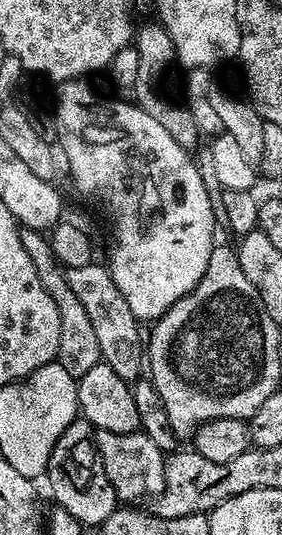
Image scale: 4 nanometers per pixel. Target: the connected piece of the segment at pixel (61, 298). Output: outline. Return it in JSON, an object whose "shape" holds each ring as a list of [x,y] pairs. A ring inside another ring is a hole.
{"shape":[[[22,229],[20,243],[24,243],[24,251],[28,251],[28,259],[32,259],[32,267],[36,267],[36,275],[52,295],[52,303],[56,303],[56,311],[60,311],[60,347],[58,348],[57,364],[68,371],[76,379],[88,375],[92,367],[96,367],[102,361],[100,342],[96,339],[96,330],[92,328],[92,322],[88,320],[88,311],[84,311],[80,299],[76,299],[76,291],[68,287],[66,269],[56,259],[56,255],[50,246],[50,238],[45,232],[36,229]]]}

